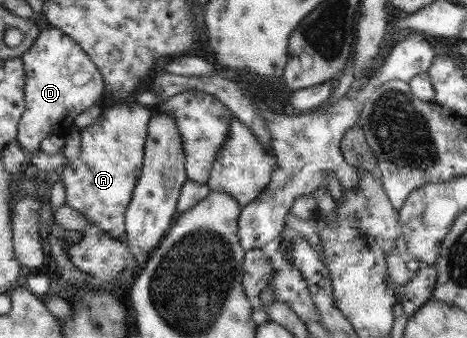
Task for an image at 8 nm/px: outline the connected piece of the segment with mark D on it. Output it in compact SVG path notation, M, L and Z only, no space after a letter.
M42 26L39 37L20 58L25 71L25 111L18 123L17 143L29 155L41 151L39 144L53 135L66 138L74 125L74 119L85 109L102 104L106 85L89 56L69 35L59 28Z

